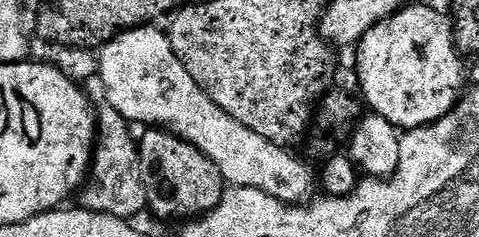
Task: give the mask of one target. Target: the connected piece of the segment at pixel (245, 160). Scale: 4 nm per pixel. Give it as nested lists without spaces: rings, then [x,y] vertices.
[[[151,24],[139,25],[136,29],[125,29],[99,50],[98,76],[106,87],[107,104],[113,105],[129,123],[135,123],[137,126],[140,124],[141,127],[163,127],[169,133],[188,141],[217,164],[229,186],[237,189],[257,189],[288,205],[307,202],[312,185],[314,189],[314,173],[311,173],[292,151],[270,143],[270,139],[262,139],[262,135],[250,131],[250,127],[242,127],[238,119],[226,115],[222,107],[215,105],[204,94],[202,87],[198,87],[194,79],[190,79],[190,71],[182,67],[178,55],[174,55],[174,47],[167,32],[163,28],[156,28],[160,27]]]

